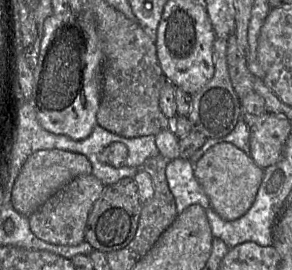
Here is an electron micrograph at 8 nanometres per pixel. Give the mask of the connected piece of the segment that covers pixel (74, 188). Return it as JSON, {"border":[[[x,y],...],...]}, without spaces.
{"border":[[[93,174],[82,175],[60,188],[29,218],[31,231],[39,239],[64,246],[77,246],[85,241],[88,215],[105,185]]]}

